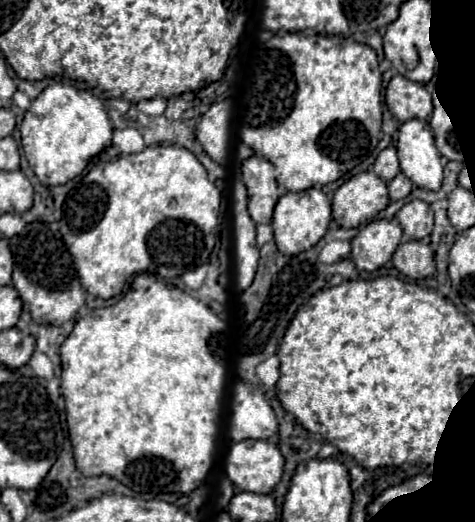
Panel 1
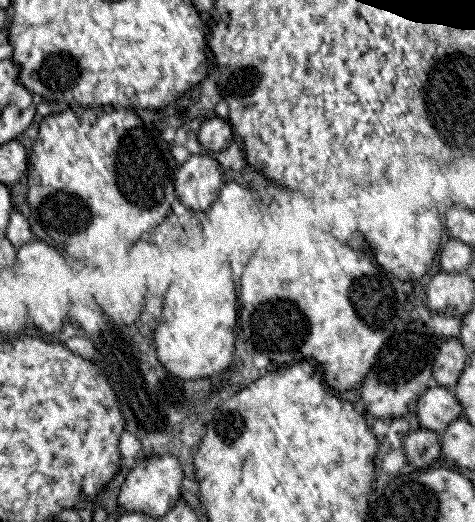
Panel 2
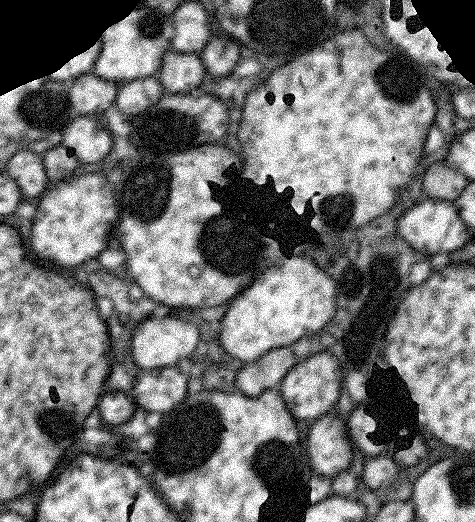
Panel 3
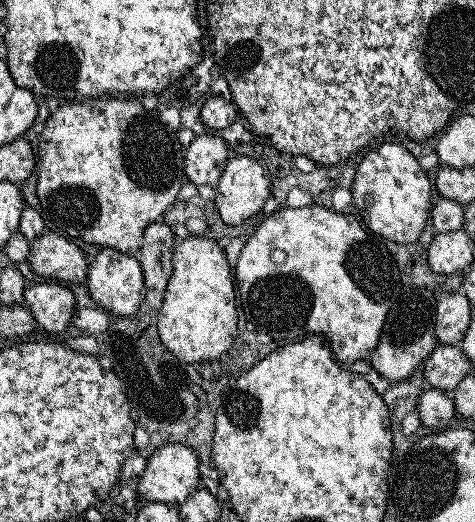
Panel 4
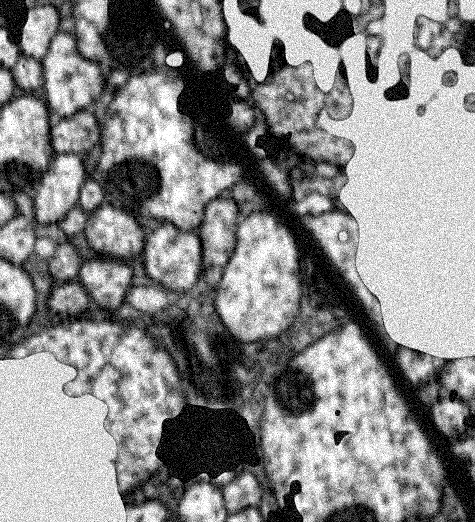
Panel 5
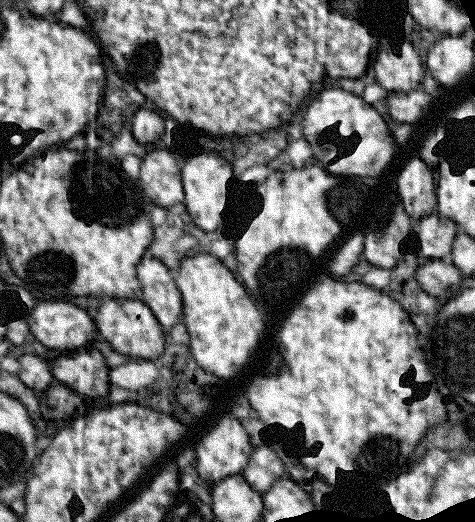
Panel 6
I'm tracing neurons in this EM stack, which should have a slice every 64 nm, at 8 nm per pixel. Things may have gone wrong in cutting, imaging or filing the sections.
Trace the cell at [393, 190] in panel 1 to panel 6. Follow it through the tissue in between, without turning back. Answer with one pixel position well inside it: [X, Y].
[20, 332]

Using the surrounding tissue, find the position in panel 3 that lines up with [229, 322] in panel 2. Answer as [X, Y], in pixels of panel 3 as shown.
[259, 283]

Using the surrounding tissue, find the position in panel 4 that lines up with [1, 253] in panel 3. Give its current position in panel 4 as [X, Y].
[411, 114]

